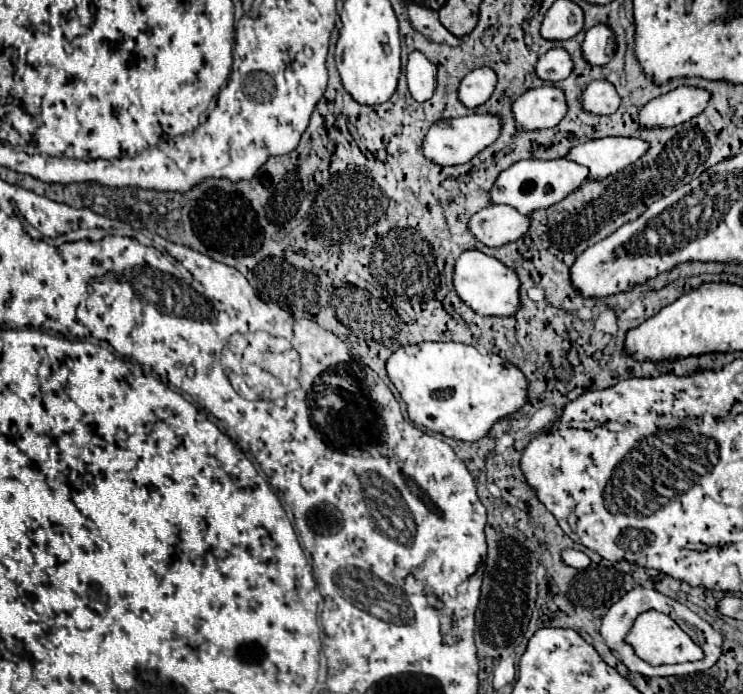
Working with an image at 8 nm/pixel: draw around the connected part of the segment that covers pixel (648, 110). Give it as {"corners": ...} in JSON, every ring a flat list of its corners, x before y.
{"corners":[[679,87,663,97,649,101,639,113,641,129,655,127,677,127,683,121,699,115,709,101,709,93,705,89]]}

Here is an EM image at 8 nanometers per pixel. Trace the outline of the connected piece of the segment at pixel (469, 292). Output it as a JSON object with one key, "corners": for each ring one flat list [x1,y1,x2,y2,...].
{"corners":[[465,251,459,255,453,267,453,289,479,315,511,315,519,307,519,279,515,271,481,251]]}

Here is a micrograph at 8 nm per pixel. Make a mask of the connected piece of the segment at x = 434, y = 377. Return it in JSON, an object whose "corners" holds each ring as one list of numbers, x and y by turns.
{"corners":[[415,343,415,345,403,345,399,347,389,359,387,359,387,375,391,383,401,393,401,399,407,405,407,413,411,421,417,425,427,427,429,431,443,433,451,439,461,441,477,441,487,435,491,425,499,421,505,415,515,413,527,397,527,381,523,373,503,361,501,357,493,353,479,353,471,345,463,343]]}

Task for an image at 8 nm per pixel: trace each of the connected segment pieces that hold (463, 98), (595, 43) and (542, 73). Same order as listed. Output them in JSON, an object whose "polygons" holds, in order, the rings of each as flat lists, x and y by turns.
{"polygons":[[[481,67,481,69,471,71,471,73,461,81,457,97,459,97,459,101,461,101,465,107,475,109,475,107,483,105,483,103,491,97,495,85,497,85,495,73,493,73,491,69,487,69,487,67]],[[595,25,587,31,585,41,581,43,581,51,583,51,583,59,589,65,601,67,609,63,609,59,615,53,615,35,607,25]],[[551,49,539,57,535,73,543,81,557,83,557,81,567,79,571,69,573,69,573,61,571,61,569,53,565,49]]]}

